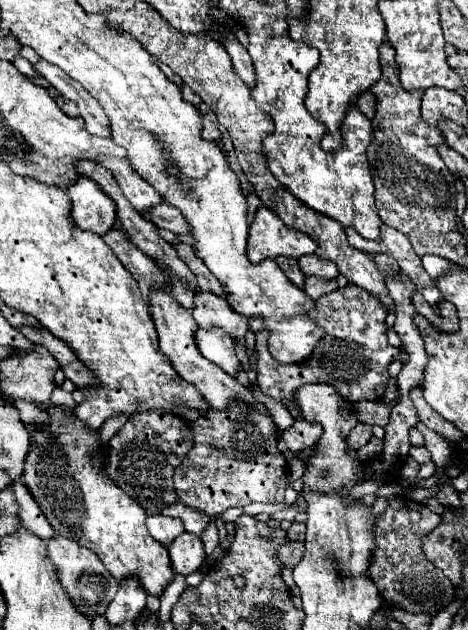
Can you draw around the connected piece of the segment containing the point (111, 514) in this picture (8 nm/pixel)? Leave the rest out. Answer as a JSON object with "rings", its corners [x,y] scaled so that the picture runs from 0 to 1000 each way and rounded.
{"rings":[[[107,641],[98,648],[107,651],[107,670],[73,676],[73,683],[81,686],[64,695],[68,705],[56,724],[47,765],[60,768],[64,781],[73,781],[73,790],[81,794],[94,819],[107,825],[120,848],[154,854],[171,867],[205,876],[218,895],[226,898],[226,905],[248,917],[248,924],[291,914],[316,946],[342,949],[350,933],[372,921],[372,902],[368,902],[359,873],[346,870],[338,860],[329,860],[325,851],[312,844],[312,835],[308,835],[312,816],[303,813],[303,806],[286,794],[278,794],[278,787],[269,787],[252,771],[244,771],[239,762],[231,762],[231,756],[218,752],[222,714],[205,695],[205,686],[188,683],[184,673],[162,667],[158,654],[137,644]]]}

